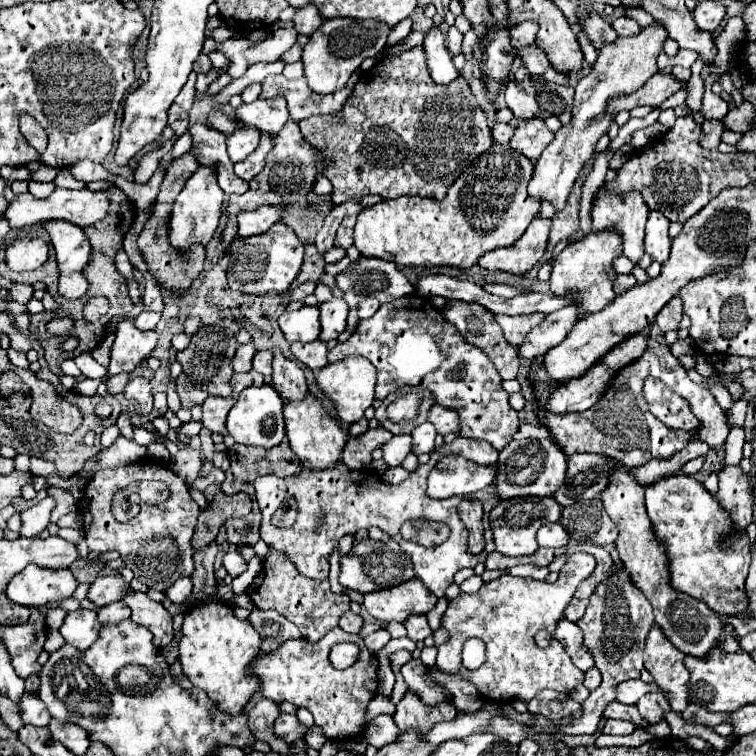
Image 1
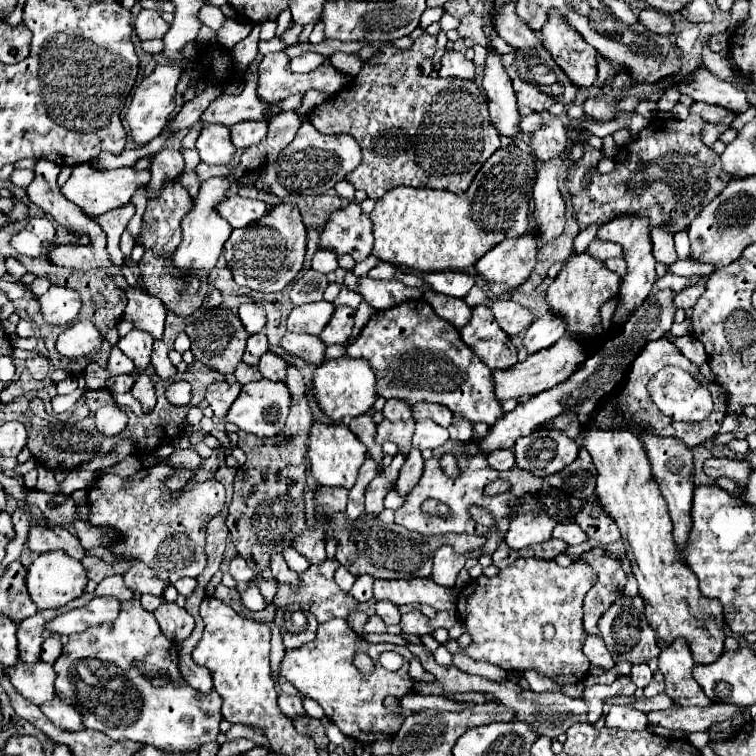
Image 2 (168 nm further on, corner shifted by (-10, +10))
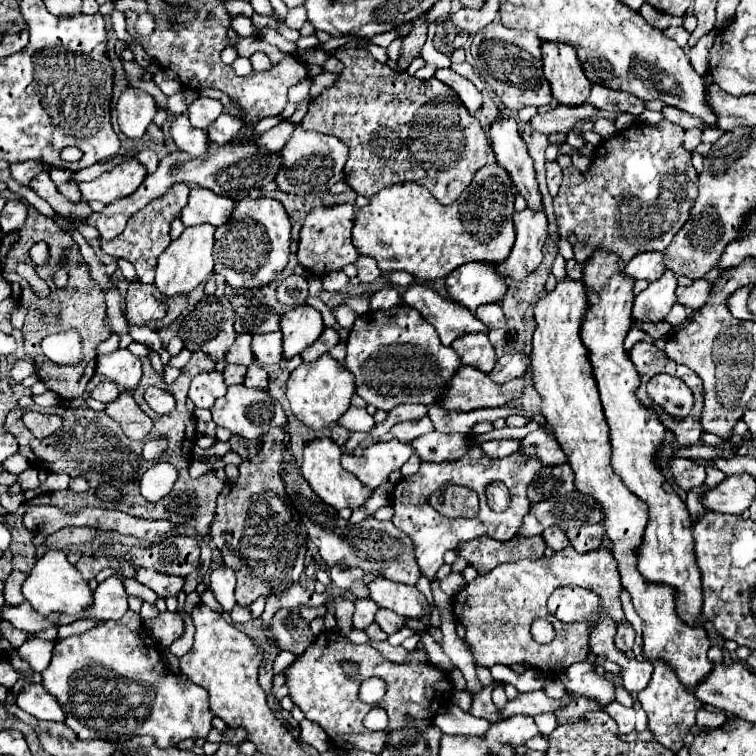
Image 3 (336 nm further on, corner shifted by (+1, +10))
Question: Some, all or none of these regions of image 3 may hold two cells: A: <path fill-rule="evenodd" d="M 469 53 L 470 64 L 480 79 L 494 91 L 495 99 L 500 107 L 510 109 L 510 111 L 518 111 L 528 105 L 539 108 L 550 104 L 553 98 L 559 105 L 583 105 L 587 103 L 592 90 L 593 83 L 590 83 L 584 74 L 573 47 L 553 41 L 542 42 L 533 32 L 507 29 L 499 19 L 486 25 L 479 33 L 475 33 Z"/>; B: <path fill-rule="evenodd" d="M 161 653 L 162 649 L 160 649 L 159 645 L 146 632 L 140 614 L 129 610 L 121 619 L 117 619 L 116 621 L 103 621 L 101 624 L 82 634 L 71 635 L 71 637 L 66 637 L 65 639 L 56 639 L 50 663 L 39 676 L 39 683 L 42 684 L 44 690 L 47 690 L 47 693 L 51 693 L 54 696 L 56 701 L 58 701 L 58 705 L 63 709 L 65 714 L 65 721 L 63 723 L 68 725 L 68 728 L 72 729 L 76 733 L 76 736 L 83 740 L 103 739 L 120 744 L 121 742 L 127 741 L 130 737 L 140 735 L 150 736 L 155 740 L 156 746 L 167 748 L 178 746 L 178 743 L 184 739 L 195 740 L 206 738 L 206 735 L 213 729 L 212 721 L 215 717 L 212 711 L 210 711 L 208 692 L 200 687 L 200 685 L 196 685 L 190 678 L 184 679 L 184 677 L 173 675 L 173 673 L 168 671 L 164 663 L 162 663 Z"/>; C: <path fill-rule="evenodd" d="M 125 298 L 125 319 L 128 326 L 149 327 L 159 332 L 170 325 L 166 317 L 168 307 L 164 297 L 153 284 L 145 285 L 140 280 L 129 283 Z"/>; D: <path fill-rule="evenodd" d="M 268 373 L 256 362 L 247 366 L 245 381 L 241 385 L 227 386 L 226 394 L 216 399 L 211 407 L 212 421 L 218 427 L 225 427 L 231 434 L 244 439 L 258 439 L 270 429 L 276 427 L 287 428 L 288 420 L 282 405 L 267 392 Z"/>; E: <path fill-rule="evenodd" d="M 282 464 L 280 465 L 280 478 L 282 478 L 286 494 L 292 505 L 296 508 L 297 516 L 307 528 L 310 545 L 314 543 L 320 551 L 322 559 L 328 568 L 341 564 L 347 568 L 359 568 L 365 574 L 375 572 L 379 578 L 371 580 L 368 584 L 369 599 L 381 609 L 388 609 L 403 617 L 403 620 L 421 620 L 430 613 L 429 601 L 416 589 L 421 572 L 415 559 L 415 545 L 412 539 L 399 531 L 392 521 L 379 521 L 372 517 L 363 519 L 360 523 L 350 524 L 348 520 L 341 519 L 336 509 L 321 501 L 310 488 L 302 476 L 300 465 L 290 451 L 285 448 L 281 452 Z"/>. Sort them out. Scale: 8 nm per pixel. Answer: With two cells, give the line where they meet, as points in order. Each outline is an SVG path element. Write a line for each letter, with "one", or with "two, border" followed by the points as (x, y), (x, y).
A: two, border (543, 42), (540, 46), (542, 71), (552, 98)
B: one
C: one
D: two, border (242, 384), (247, 387), (262, 388), (266, 391)
E: two, border (379, 576), (396, 581), (413, 586)

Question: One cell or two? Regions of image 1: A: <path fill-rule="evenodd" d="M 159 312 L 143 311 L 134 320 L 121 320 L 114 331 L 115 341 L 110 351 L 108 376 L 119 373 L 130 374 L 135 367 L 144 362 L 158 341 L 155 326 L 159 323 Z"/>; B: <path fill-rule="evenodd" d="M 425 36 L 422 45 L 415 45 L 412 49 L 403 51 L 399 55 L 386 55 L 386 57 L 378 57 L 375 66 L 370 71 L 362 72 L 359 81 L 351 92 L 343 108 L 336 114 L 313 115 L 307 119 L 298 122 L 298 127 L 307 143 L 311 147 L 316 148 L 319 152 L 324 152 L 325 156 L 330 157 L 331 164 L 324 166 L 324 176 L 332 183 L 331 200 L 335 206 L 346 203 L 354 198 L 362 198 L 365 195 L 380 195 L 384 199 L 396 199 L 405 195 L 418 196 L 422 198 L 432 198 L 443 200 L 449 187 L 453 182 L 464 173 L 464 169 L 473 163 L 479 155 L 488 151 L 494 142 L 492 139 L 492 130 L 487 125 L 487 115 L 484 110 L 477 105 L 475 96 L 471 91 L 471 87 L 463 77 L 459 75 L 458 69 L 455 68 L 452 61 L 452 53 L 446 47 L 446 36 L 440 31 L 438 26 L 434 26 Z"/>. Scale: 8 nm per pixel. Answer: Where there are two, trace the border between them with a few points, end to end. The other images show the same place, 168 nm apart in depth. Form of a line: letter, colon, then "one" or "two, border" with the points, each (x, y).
A: two, border (133, 320), (132, 322), (138, 328), (153, 330)
B: two, border (423, 44), (427, 72), (435, 82), (449, 83), (460, 76)

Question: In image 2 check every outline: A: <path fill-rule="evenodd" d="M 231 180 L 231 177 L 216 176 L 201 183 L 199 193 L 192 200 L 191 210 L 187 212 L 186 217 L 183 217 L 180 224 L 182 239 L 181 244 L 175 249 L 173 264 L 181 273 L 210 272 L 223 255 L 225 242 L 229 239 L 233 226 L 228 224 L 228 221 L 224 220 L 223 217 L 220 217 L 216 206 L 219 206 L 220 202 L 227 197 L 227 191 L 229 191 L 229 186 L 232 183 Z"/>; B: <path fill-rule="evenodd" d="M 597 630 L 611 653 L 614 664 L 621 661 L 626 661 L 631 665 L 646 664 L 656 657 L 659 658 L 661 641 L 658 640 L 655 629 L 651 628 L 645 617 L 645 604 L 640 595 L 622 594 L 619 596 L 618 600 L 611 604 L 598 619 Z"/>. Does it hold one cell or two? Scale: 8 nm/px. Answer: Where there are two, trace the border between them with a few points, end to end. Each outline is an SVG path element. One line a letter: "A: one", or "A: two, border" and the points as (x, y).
A: one
B: one

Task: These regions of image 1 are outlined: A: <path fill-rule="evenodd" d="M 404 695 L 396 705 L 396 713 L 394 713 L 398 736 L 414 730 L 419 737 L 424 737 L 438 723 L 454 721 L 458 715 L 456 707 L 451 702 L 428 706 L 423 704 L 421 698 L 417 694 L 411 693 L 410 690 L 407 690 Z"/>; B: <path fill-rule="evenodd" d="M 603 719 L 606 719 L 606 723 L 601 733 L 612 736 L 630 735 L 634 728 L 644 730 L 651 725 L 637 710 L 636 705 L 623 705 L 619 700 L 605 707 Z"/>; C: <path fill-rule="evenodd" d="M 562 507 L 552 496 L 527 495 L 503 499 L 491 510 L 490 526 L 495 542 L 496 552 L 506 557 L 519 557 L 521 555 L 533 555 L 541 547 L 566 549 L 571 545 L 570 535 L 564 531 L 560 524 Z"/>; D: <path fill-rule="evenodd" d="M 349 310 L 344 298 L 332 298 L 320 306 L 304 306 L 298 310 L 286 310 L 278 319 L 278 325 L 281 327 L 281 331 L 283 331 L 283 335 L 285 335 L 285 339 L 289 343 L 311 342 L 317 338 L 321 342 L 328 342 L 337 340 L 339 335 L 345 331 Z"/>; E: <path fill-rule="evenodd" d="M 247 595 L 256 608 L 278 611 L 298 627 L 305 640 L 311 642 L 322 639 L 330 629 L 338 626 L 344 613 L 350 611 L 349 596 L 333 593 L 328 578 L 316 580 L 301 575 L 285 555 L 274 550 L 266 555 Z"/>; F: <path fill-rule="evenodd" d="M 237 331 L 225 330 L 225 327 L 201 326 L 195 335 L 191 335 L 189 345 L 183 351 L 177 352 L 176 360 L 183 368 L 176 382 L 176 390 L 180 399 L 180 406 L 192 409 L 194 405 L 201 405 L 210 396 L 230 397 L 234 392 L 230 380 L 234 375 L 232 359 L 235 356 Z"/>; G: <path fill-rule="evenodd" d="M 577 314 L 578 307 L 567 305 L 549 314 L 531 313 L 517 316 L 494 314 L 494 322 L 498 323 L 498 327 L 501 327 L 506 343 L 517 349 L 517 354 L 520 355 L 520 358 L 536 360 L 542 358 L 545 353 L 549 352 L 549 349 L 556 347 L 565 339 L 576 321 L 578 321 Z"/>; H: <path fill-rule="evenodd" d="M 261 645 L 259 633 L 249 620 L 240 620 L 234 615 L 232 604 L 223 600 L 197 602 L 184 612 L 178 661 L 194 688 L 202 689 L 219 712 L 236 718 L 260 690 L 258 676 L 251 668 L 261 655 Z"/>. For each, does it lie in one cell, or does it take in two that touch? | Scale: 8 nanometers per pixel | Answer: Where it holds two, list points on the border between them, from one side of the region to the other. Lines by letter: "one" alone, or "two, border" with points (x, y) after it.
A: one
B: two, border (606, 719), (625, 719), (634, 727)
C: two, border (559, 522), (546, 522), (536, 531), (535, 537), (539, 547)
D: two, border (319, 306), (319, 322), (319, 337)
E: one
F: two, border (185, 372), (197, 388), (205, 390), (210, 395)
G: two, border (545, 314), (529, 331), (516, 348)
H: one

